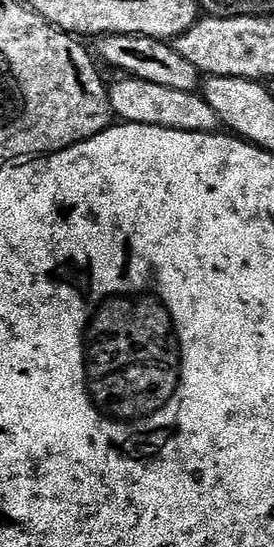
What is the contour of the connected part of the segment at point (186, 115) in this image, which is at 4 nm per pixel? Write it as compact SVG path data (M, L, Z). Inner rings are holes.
M130 75L120 77L120 81L109 85L109 92L111 106L118 116L119 113L123 116L120 118L124 122L132 121L142 125L156 125L194 133L213 133L220 128L221 119L217 115L217 111L213 111L213 107L207 102L206 96L200 95L198 92L158 86L157 83L141 81Z

